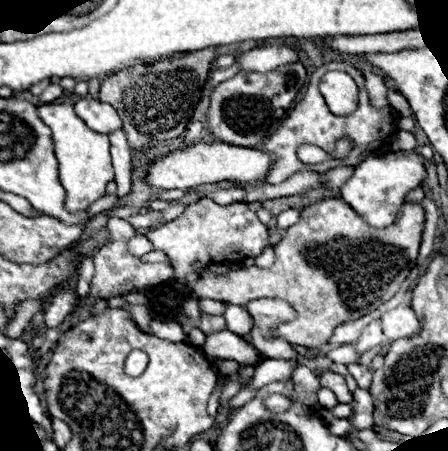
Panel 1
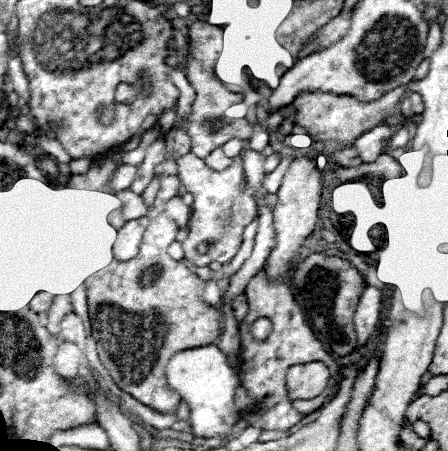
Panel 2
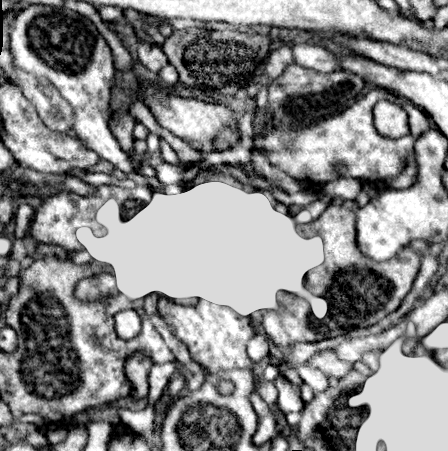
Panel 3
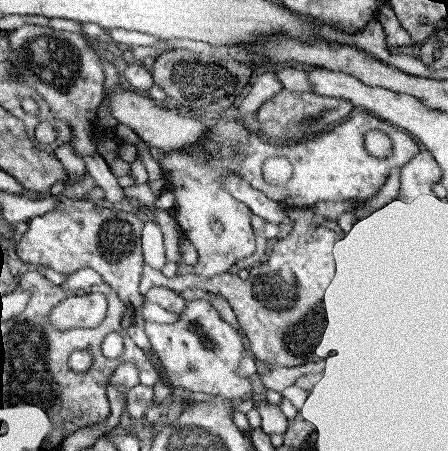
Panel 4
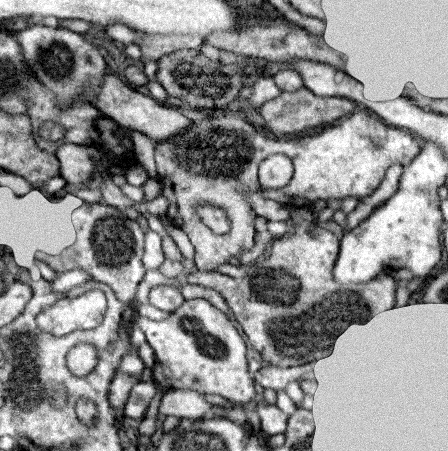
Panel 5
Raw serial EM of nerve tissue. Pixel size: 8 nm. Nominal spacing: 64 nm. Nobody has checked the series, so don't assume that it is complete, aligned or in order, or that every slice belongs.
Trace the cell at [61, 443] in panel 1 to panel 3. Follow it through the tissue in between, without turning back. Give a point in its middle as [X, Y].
[8, 339]

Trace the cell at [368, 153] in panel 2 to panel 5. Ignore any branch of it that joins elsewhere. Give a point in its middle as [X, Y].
[134, 74]

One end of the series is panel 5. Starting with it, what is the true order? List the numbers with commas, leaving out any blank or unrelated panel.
5, 4, 3, 2, 1

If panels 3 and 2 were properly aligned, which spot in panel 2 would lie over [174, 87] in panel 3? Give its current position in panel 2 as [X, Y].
[342, 164]

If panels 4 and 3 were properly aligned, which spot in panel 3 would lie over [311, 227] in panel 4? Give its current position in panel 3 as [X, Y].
[324, 204]

